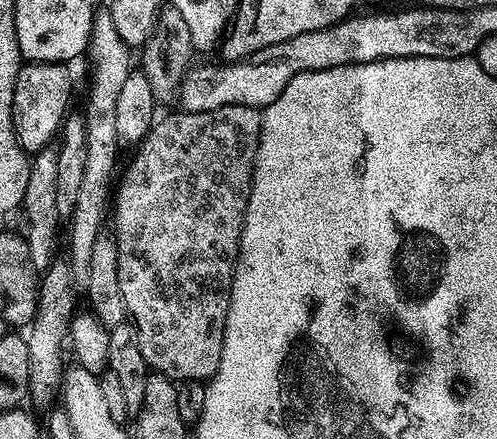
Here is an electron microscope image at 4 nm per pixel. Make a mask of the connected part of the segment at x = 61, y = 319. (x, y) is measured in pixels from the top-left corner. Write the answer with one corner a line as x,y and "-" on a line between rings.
57,258
49,267
40,273
37,285
37,309
33,320
24,333
29,355
29,400
37,408
49,410
58,403
63,379
63,363
61,364
61,343
69,339
69,323
73,321
73,292
75,285
69,265
64,259

